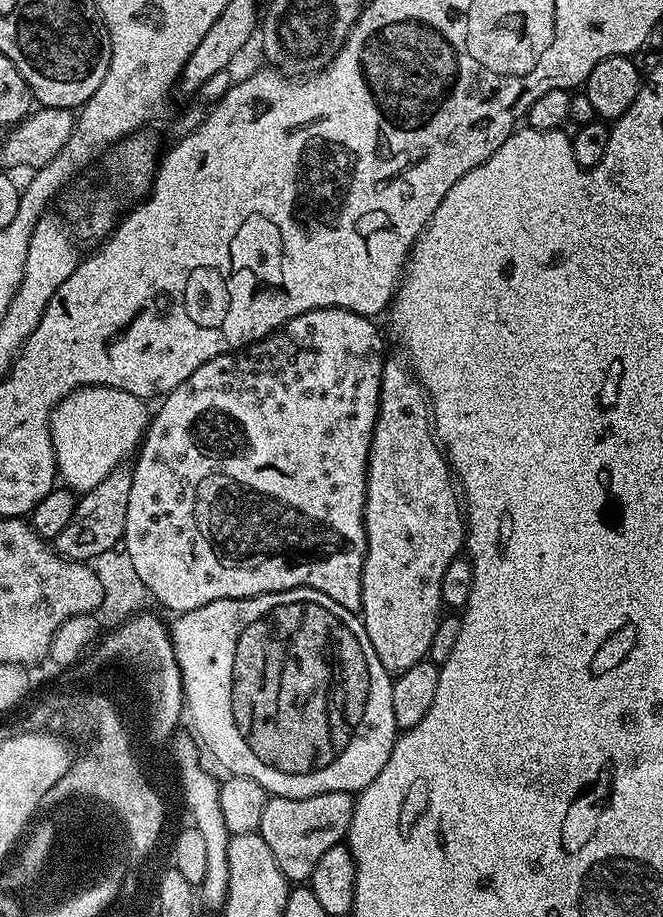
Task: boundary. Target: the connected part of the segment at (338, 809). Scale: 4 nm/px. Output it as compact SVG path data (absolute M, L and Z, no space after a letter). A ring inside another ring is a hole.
M327 792L306 798L272 796L266 802L266 810L262 810L258 831L266 846L270 846L270 854L274 854L285 878L290 882L308 882L314 866L318 866L318 858L347 837L355 809L351 792Z

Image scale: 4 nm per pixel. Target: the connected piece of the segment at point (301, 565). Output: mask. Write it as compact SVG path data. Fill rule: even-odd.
M319 308L318 310L310 310L306 314L298 314L287 320L281 328L276 329L269 336L264 336L261 340L254 341L253 344L247 344L239 352L228 352L225 356L219 356L202 366L198 366L198 370L194 370L194 374L190 374L190 378L186 378L186 382L182 382L182 386L178 386L173 392L168 393L159 401L160 409L157 412L155 409L154 415L151 417L148 430L138 450L138 457L140 456L140 458L136 464L134 463L132 485L130 486L130 506L126 506L126 530L122 541L123 551L128 554L134 564L135 573L142 578L142 582L148 587L149 597L153 601L156 602L157 600L162 607L169 608L172 614L179 614L190 610L198 610L198 606L206 606L210 602L218 602L219 600L244 600L247 596L261 596L267 592L281 592L291 588L313 588L330 598L334 598L334 602L346 606L346 610L354 613L361 611L362 570L364 569L364 559L368 553L368 539L364 529L364 503L366 502L366 486L368 485L368 455L370 454L372 435L374 434L374 426L380 409L382 370L386 359L384 340L380 337L379 330L376 329L376 323L375 319L362 314L354 314L350 310L342 310L341 308Z

